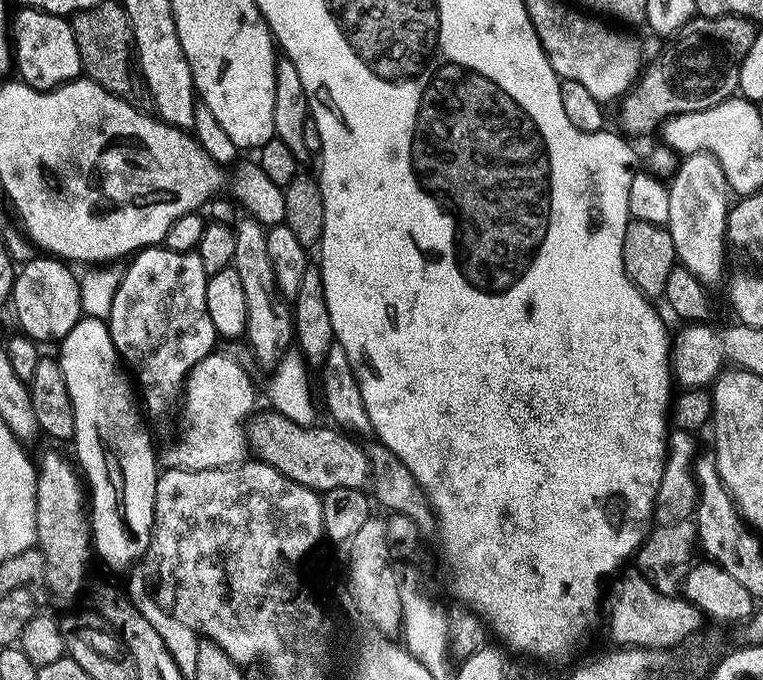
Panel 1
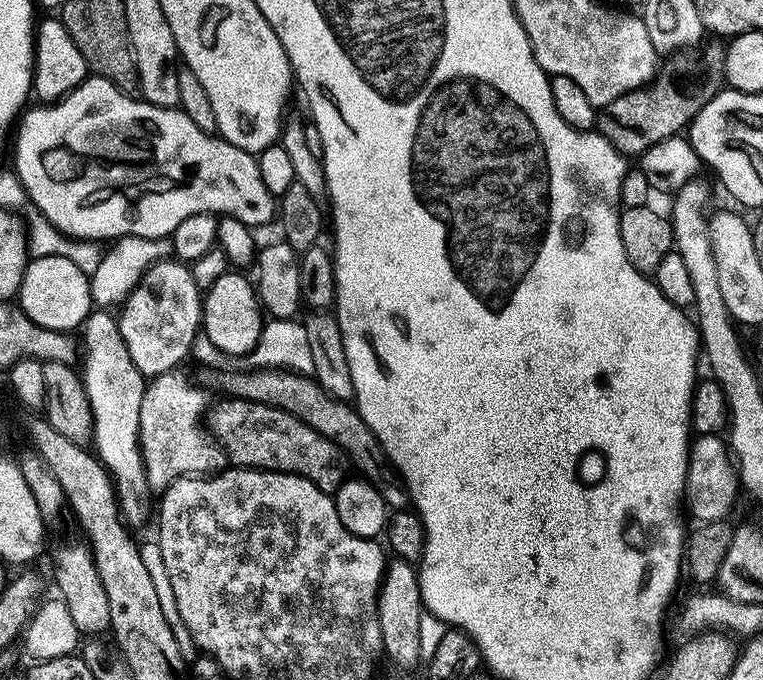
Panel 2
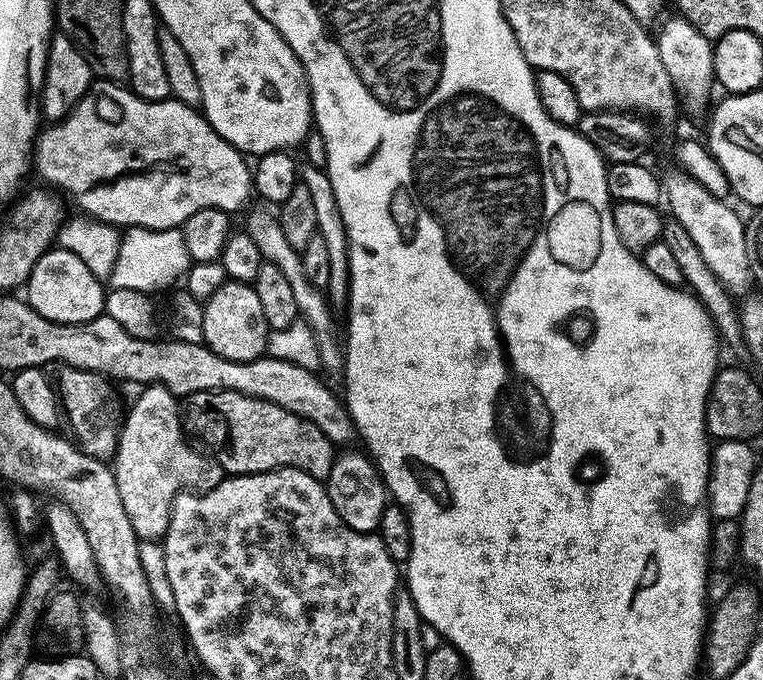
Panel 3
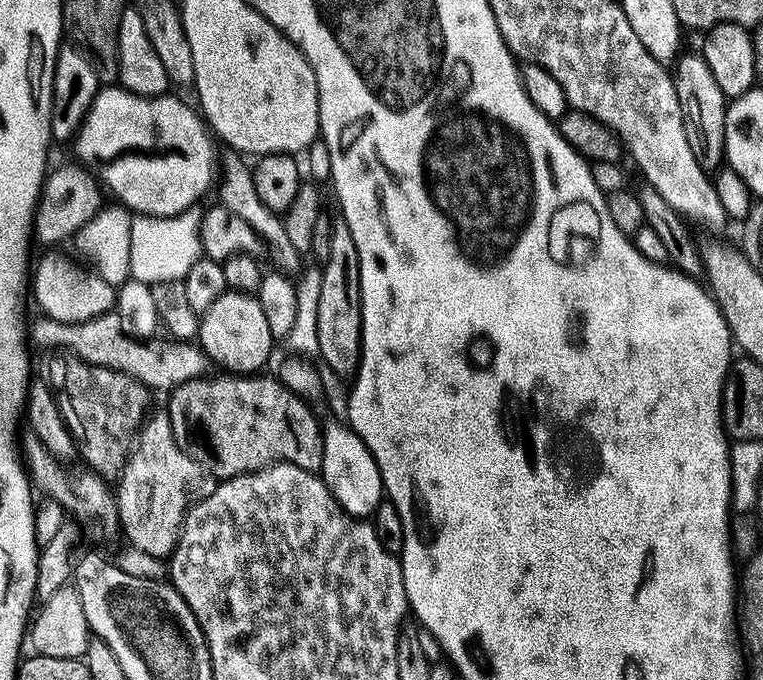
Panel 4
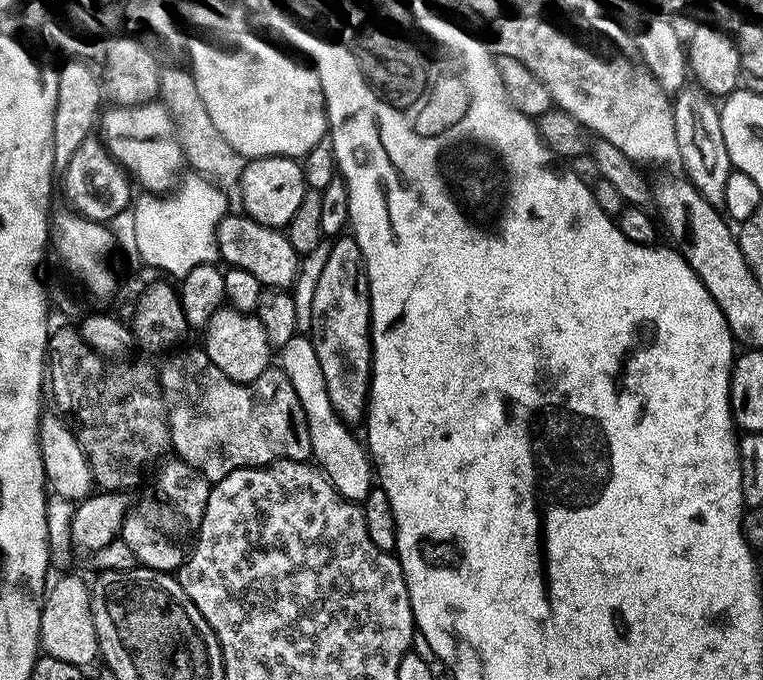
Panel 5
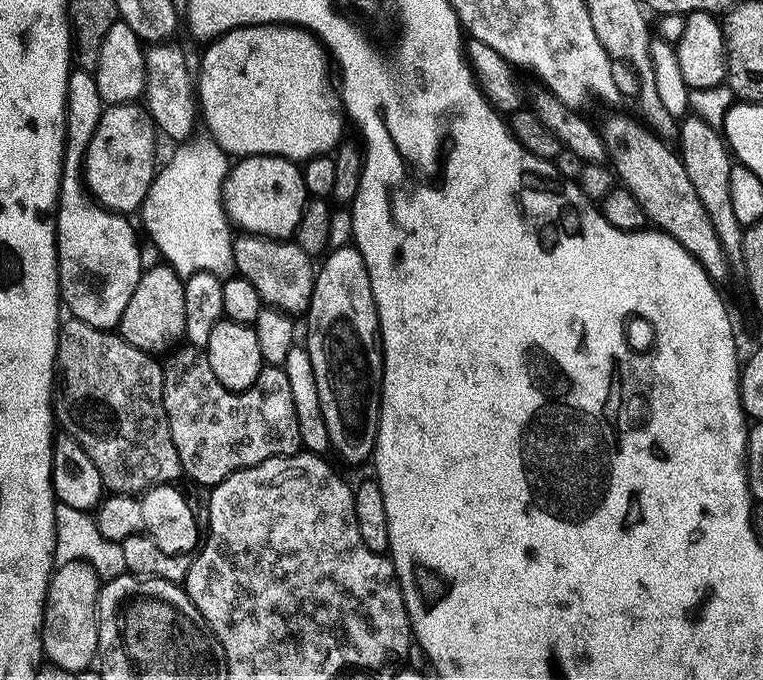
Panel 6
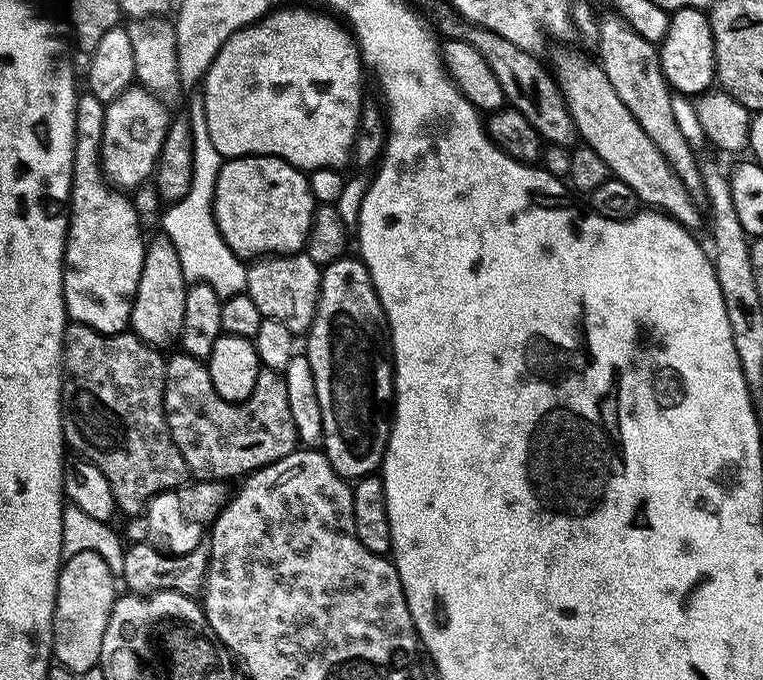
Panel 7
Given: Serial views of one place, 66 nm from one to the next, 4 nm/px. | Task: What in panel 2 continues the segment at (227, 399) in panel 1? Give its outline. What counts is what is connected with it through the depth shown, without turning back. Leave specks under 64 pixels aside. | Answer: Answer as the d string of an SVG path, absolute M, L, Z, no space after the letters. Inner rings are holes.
M167 372L155 377L147 385L142 400L140 449L148 484L156 494L162 494L184 476L212 476L225 471L230 464L223 448L203 426L210 406L205 392L192 386L189 378L182 373Z

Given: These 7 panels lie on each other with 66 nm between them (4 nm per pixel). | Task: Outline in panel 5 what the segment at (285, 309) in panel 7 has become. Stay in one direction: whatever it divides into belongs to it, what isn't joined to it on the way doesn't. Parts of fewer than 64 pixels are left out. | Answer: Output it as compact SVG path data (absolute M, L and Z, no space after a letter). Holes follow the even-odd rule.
M229 214L218 230L220 260L229 269L240 268L260 282L268 290L292 290L299 278L302 258L294 250L290 238L279 228L267 228L254 222L247 214Z

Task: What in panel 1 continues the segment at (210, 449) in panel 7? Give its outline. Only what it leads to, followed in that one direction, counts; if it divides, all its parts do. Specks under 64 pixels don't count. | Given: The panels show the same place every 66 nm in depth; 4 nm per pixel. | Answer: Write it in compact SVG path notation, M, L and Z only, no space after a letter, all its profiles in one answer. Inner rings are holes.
M273 410L253 415L246 424L246 439L249 449L256 452L255 459L269 464L286 478L306 486L311 492L362 492L374 484L372 467L363 447L355 444L351 435L335 427L303 428L290 422Z

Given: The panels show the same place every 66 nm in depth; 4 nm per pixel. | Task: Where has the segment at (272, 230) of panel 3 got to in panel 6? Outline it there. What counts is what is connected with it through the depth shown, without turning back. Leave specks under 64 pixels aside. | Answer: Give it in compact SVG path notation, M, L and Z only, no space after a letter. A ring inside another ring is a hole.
M169 42L153 45L146 53L147 58L147 90L145 103L155 121L157 129L164 133L176 144L187 143L197 131L199 123L199 99L196 80L185 52L178 44Z

